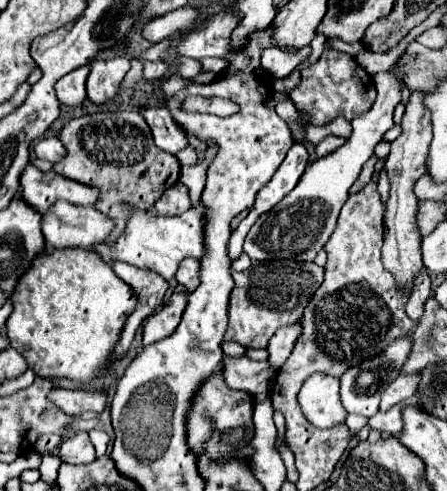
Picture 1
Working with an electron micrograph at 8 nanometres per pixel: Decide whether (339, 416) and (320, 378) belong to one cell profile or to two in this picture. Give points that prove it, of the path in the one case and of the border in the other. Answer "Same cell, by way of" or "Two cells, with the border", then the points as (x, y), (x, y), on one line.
Same cell, by way of (324, 397)

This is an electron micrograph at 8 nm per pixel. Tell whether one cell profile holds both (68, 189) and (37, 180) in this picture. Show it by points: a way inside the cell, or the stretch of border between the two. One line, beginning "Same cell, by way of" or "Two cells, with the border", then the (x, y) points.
Same cell, by way of (52, 189)

